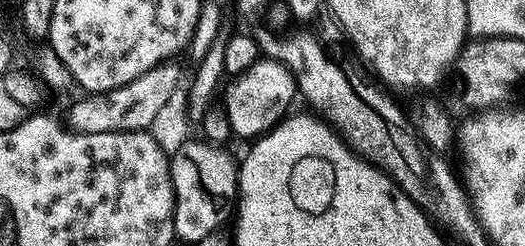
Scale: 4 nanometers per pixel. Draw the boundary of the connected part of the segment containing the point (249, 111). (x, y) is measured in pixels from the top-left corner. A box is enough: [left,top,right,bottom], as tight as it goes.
[225,59,294,139]

